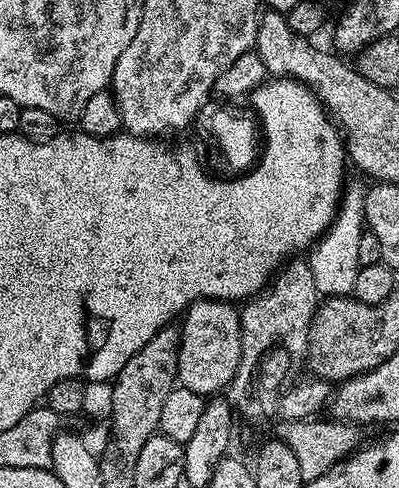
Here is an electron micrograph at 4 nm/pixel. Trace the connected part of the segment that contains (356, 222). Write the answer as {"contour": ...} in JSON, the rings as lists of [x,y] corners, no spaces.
{"contour":[[[351,183],[346,185],[341,197],[339,211],[335,213],[335,218],[331,221],[326,232],[313,245],[309,263],[313,270],[313,282],[317,286],[320,297],[351,296],[353,282],[357,282],[357,274],[361,267],[357,258],[357,242],[365,231],[363,219],[364,191],[364,185]]]}

